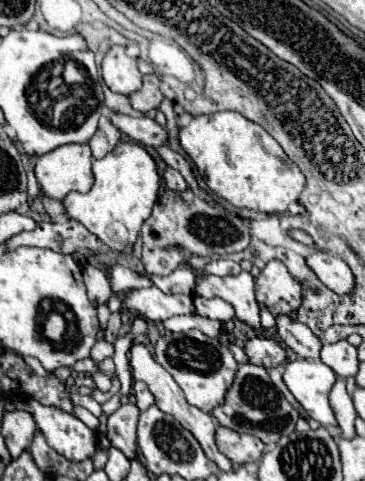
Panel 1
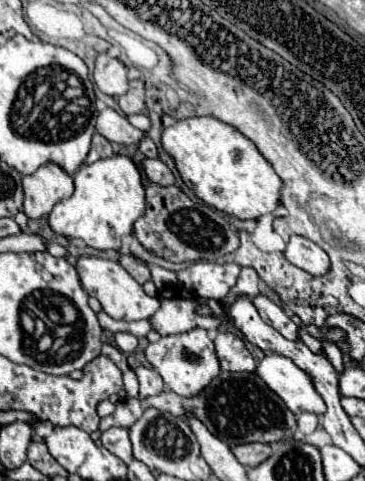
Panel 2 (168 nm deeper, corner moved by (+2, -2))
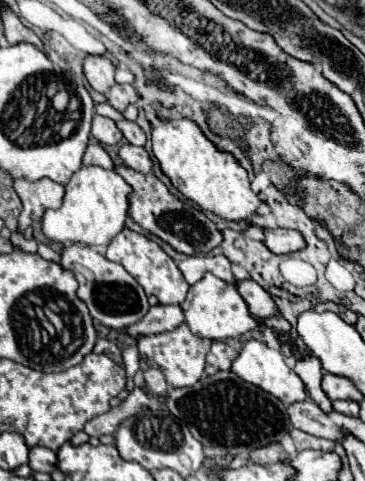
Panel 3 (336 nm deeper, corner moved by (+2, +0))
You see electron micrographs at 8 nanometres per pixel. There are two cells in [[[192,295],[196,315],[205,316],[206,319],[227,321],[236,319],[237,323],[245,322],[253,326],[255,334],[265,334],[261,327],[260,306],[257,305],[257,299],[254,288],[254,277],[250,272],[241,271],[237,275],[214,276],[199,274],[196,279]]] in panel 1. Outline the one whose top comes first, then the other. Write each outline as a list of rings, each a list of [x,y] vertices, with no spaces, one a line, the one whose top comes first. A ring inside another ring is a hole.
[[[241,271],[237,275],[228,276],[199,274],[194,293],[208,299],[222,298],[234,309],[237,323],[245,322],[255,328],[255,334],[265,334],[264,328],[261,327],[254,277],[250,272]]]
[[[192,295],[196,315],[205,316],[206,319],[221,320],[225,323],[234,318],[234,309],[222,298],[205,298]]]

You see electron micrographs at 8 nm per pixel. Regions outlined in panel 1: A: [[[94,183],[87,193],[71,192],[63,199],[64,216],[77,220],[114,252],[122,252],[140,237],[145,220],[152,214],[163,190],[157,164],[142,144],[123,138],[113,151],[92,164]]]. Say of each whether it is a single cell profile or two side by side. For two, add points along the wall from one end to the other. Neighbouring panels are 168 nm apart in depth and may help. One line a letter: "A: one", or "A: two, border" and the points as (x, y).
A: one

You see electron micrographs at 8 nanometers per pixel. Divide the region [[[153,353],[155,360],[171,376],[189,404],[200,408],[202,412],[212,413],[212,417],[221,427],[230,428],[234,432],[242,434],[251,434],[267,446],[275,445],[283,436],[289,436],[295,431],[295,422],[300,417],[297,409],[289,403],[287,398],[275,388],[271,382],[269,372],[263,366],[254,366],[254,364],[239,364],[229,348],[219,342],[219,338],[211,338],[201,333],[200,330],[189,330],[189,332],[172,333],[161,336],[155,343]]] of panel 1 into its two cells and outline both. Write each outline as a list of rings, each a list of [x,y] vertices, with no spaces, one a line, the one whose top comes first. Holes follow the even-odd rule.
[[[200,330],[180,333],[169,331],[169,334],[161,336],[152,348],[155,360],[173,376],[189,404],[208,413],[222,405],[226,392],[233,387],[234,376],[240,364],[233,358],[229,348],[219,342],[219,338],[206,336]]]
[[[241,364],[234,376],[233,387],[226,392],[225,401],[212,412],[212,417],[221,427],[234,432],[251,434],[267,446],[275,445],[283,436],[295,431],[295,422],[300,417],[297,409],[275,388],[269,372],[263,366]]]

